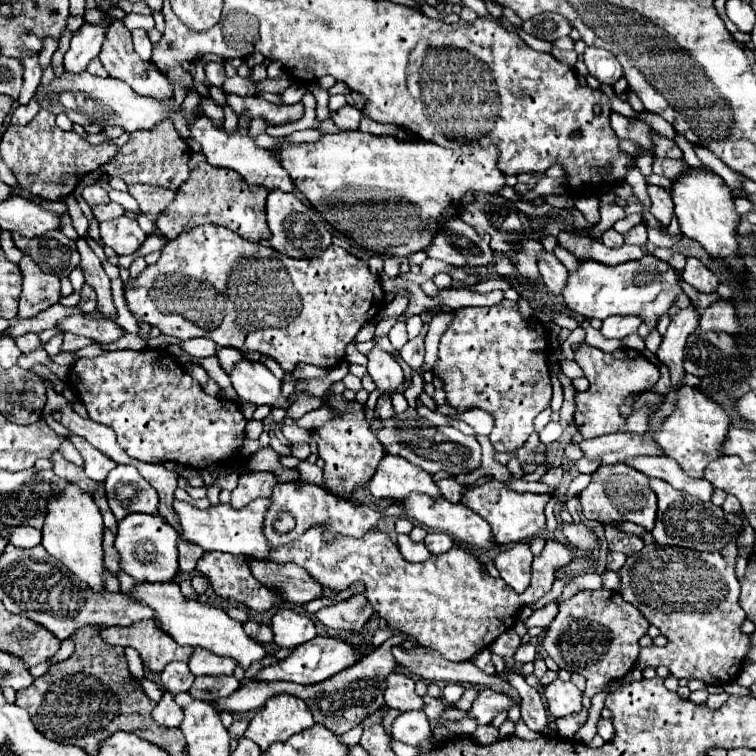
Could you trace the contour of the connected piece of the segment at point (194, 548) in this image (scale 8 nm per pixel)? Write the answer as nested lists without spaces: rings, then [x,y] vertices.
[[[181,540],[179,542],[179,570],[183,574],[191,574],[195,570],[195,564],[201,554],[203,554],[203,550],[197,544]]]

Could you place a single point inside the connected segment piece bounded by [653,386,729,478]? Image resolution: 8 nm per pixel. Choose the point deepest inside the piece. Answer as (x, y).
(693, 434)

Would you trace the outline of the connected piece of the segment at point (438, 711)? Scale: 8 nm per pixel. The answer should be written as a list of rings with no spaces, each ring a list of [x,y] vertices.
[[[425,694],[423,700],[425,700],[425,704],[423,704],[423,712],[425,712],[429,718],[437,718],[437,716],[441,716],[441,714],[445,712],[445,708],[447,708],[447,706],[443,704],[441,698],[431,698],[429,694]]]

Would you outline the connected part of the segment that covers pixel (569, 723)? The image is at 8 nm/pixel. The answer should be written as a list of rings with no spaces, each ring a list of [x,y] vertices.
[[[581,710],[579,714],[571,714],[571,716],[563,716],[563,718],[557,718],[557,730],[563,738],[571,740],[575,736],[575,732],[585,724],[587,720],[587,710]]]

